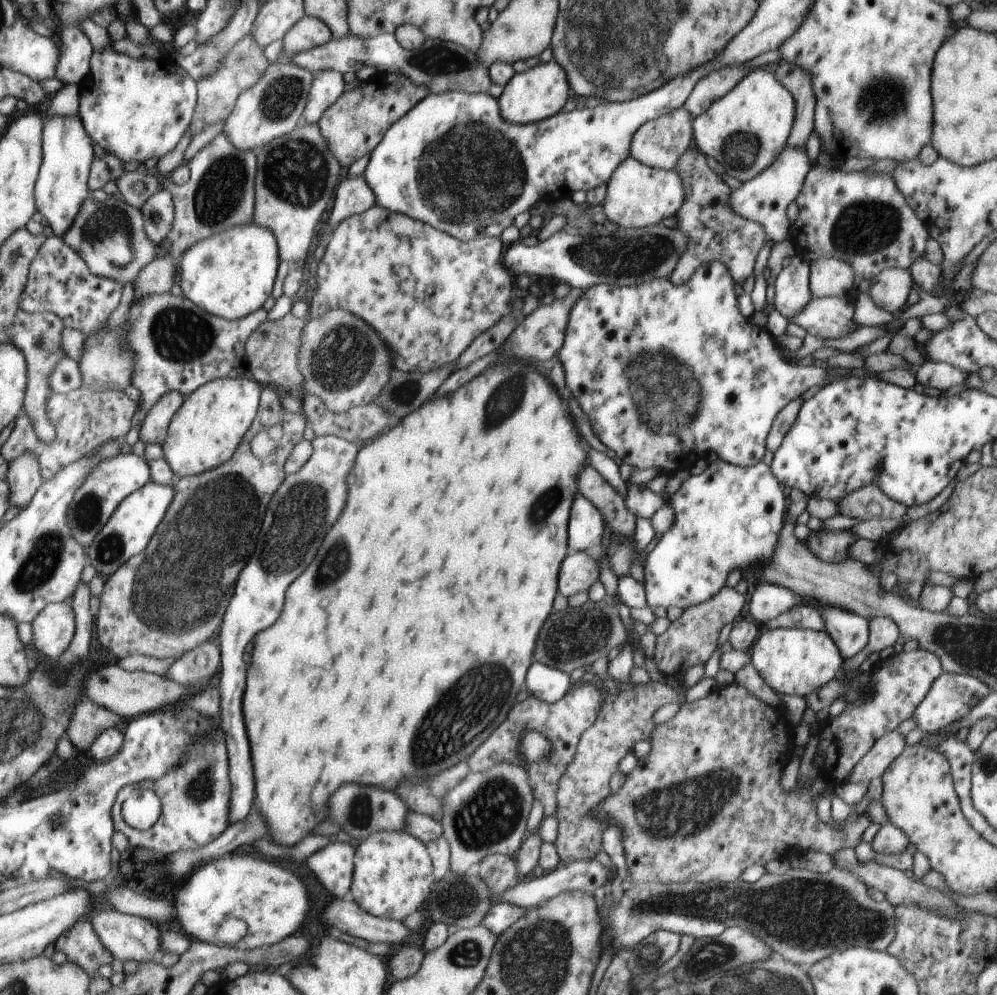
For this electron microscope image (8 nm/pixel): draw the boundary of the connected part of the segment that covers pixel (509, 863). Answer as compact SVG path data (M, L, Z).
M490 854L480 862L480 878L498 896L514 888L523 880L518 876L514 857L503 854Z

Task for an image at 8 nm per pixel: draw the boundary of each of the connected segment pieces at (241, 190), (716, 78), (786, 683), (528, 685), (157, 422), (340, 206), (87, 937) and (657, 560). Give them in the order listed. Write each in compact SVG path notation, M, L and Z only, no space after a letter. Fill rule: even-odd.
M222 132L200 149L186 164L190 170L190 178L185 184L176 185L168 176L162 177L164 190L172 195L174 220L170 234L161 243L164 244L162 248L166 248L166 252L169 252L177 262L180 256L196 242L203 241L204 238L214 236L214 234L220 234L224 230L230 230L234 226L250 224L255 216L255 180L258 168L256 150L240 150Z
M744 64L740 66L724 66L720 70L710 72L708 76L700 78L694 86L694 90L690 92L690 96L684 102L684 108L690 112L694 119L700 116L704 110L708 110L713 102L728 94L744 76L750 74L750 68Z
M784 627L761 633L751 646L751 656L753 667L772 691L802 697L830 682L844 662L826 631Z
M531 663L524 680L526 691L547 703L555 703L564 698L573 684L570 675L542 663Z
M176 390L164 394L162 398L154 406L152 410L146 414L141 427L139 438L144 444L164 444L170 420L176 414L184 402L184 396Z
M364 176L346 177L340 184L337 184L334 195L334 206L332 206L328 220L323 224L324 232L315 250L316 259L322 259L333 230L342 220L362 214L362 212L374 205L376 205L376 196L374 196L374 192L368 186Z
M88 918L78 921L68 934L63 934L55 942L55 952L64 952L67 960L79 963L89 975L100 977L99 969L112 960L98 932Z
M717 459L708 464L702 474L690 475L672 496L667 497L674 511L674 524L666 534L662 534L644 562L648 607L662 606L667 609L669 606L678 606L686 610L716 596L725 587L728 574L742 574L768 566L787 518L786 494L784 486L780 485L771 466L763 460L754 466L738 466Z

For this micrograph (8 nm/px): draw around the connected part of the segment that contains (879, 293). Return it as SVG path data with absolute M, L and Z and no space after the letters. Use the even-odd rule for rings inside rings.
M896 267L886 268L876 274L868 290L872 302L893 315L903 310L917 294L917 287L908 269Z

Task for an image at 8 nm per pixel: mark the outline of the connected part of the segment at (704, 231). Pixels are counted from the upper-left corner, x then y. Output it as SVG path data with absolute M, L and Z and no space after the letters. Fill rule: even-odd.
M694 145L680 156L674 170L684 183L684 202L680 204L680 210L674 216L678 220L673 229L684 232L688 236L688 244L684 248L686 252L680 256L676 268L669 276L670 282L674 286L684 284L692 278L698 266L718 260L728 268L735 281L746 286L753 279L758 252L768 240L764 226L742 218L732 210L732 189L708 166L705 154Z

